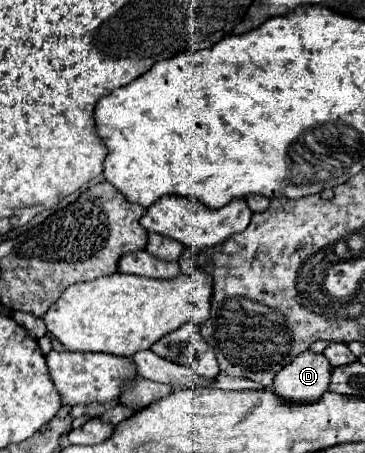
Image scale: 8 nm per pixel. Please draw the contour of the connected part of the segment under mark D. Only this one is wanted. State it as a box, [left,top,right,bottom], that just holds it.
[273,350,333,404]

